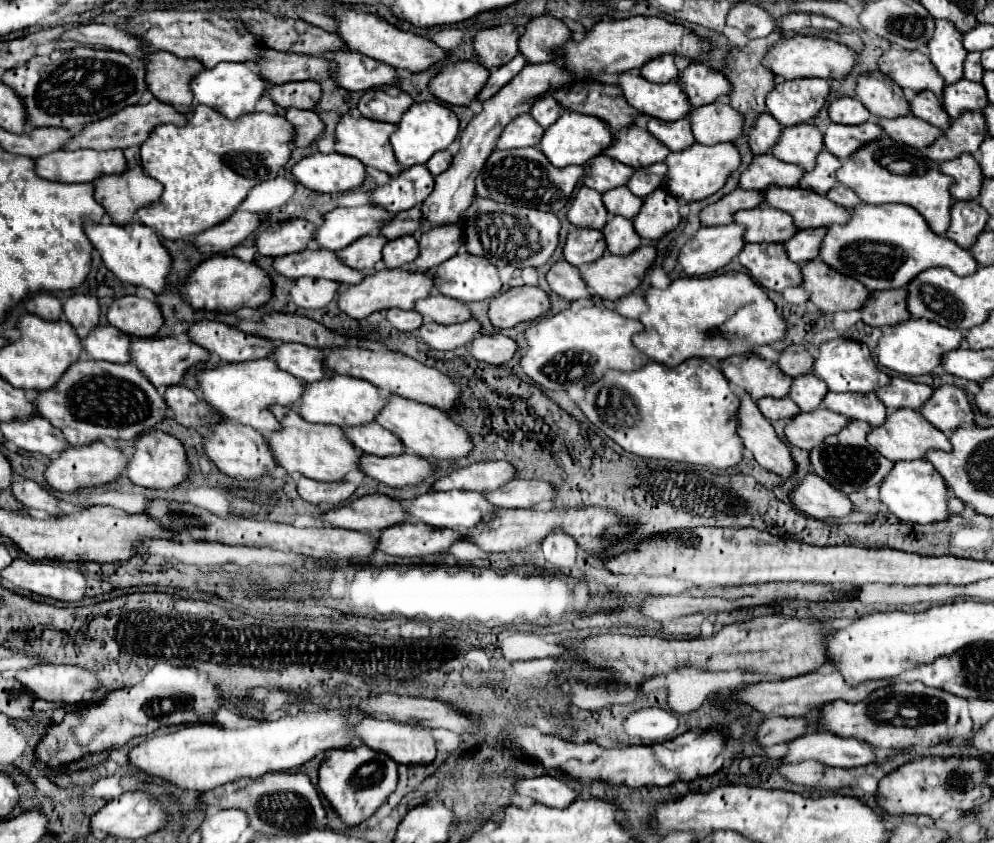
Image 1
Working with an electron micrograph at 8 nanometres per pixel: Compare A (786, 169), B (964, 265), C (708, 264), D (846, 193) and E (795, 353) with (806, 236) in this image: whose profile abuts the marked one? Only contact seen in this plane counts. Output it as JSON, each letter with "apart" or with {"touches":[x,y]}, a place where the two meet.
{"A":"apart","B":{"touches":[821,242]},"C":"apart","D":"apart","E":"apart"}

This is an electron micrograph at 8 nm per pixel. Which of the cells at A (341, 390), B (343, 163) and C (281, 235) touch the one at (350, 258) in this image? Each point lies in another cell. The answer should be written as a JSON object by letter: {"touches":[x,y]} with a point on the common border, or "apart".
{"A":"apart","B":"apart","C":"apart"}

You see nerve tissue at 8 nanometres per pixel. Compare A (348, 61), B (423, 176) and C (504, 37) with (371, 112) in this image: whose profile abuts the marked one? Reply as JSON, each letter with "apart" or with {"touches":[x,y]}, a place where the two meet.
{"A":{"touches":[373,88]},"B":"apart","C":"apart"}

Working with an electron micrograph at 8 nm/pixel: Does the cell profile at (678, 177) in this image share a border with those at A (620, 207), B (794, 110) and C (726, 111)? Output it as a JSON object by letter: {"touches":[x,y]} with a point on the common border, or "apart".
{"A":"apart","B":"apart","C":{"touches":[713,144]}}

